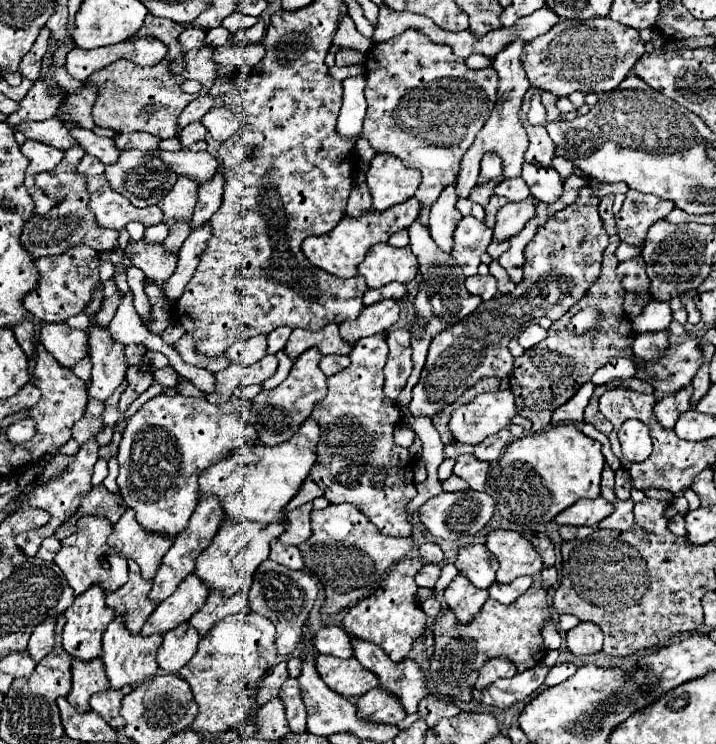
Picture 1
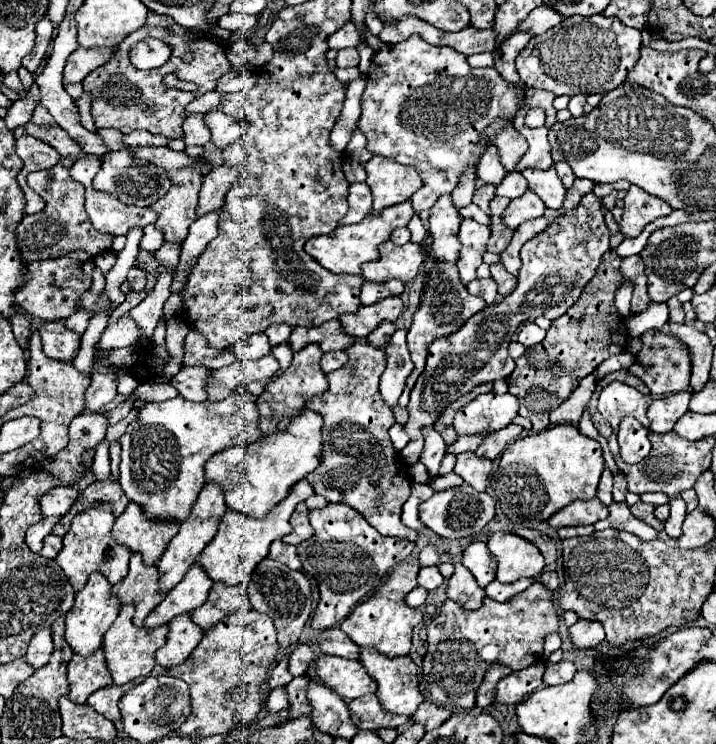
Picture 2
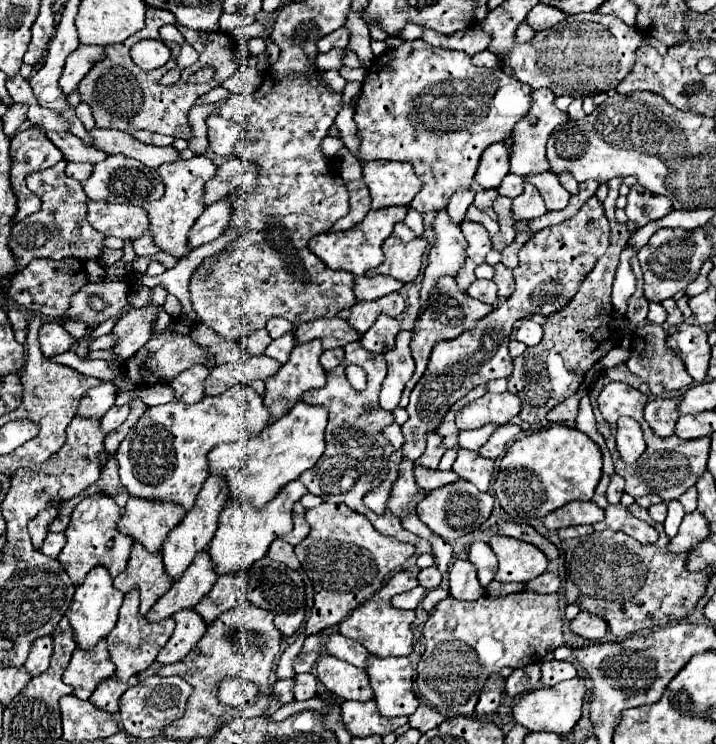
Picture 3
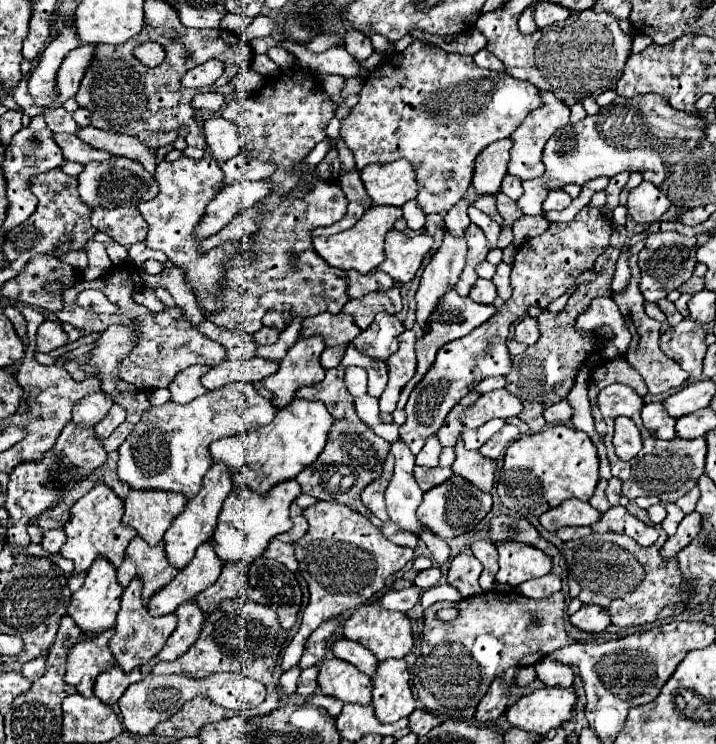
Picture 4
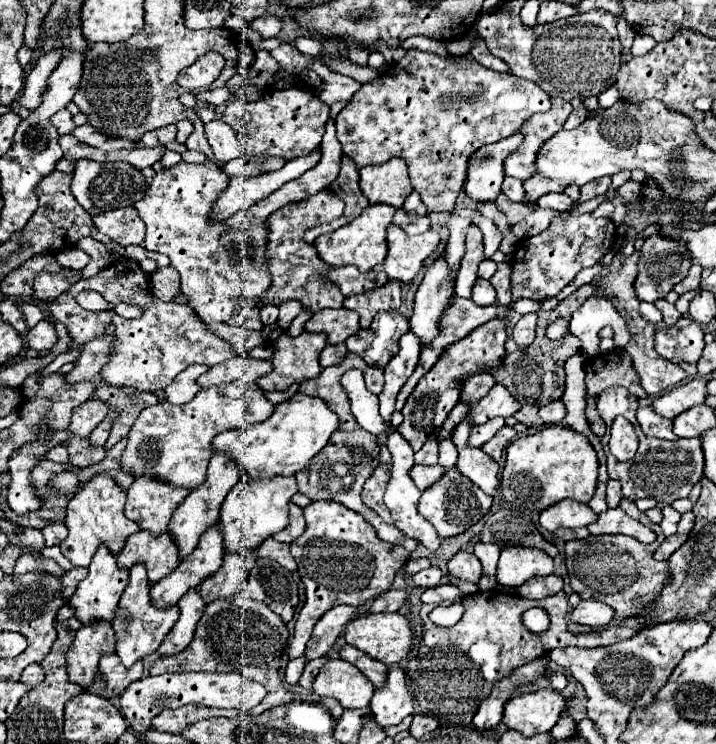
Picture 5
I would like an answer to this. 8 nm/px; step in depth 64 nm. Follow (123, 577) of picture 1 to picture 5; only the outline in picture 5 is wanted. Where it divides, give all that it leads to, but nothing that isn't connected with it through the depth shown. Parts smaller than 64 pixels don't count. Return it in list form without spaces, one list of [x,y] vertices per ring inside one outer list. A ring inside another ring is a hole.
[[[108,472],[94,474],[80,488],[80,492],[76,492],[76,496],[70,498],[68,502],[64,518],[64,524],[68,526],[68,536],[66,540],[60,542],[62,554],[74,566],[88,566],[100,544],[106,544],[112,554],[118,554],[126,538],[140,530],[140,526],[134,520],[128,520],[124,516],[124,504],[126,504],[126,490],[120,488]]]

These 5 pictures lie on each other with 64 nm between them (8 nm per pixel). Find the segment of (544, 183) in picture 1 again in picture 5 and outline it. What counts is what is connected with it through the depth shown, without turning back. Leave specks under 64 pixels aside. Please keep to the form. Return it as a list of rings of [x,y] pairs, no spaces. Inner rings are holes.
[[[560,192],[560,194],[546,194],[546,196],[542,196],[540,202],[538,202],[540,208],[552,208],[552,210],[560,210],[560,212],[570,210],[572,204],[574,204],[572,198],[566,196],[564,192]]]

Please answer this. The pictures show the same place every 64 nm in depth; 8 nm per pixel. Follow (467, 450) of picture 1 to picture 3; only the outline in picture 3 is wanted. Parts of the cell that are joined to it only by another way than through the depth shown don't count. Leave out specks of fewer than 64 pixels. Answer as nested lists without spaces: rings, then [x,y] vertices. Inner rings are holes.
[[[486,424],[484,428],[478,430],[468,430],[468,432],[460,432],[460,442],[458,446],[468,448],[468,450],[478,450],[490,436],[492,432],[498,428],[498,424]]]

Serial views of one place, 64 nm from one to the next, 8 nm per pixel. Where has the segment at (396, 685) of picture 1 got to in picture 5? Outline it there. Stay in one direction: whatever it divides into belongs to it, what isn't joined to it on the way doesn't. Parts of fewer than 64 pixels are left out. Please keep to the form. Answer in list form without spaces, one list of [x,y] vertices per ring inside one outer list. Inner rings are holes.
[[[398,664],[388,666],[388,682],[384,688],[374,692],[370,710],[382,728],[396,726],[412,714],[412,696],[406,688],[404,670]]]

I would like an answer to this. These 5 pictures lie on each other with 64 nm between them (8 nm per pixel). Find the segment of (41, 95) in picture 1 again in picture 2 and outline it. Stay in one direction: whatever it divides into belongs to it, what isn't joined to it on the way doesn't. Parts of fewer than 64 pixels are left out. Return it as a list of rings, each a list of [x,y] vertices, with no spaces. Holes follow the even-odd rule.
[[[32,84],[32,92],[26,96],[26,98],[20,98],[16,102],[12,102],[12,106],[8,108],[8,114],[6,114],[6,126],[8,130],[14,130],[18,126],[24,126],[26,122],[30,122],[30,116],[34,112],[34,106],[40,102],[40,94],[38,94],[38,88],[36,84]]]

